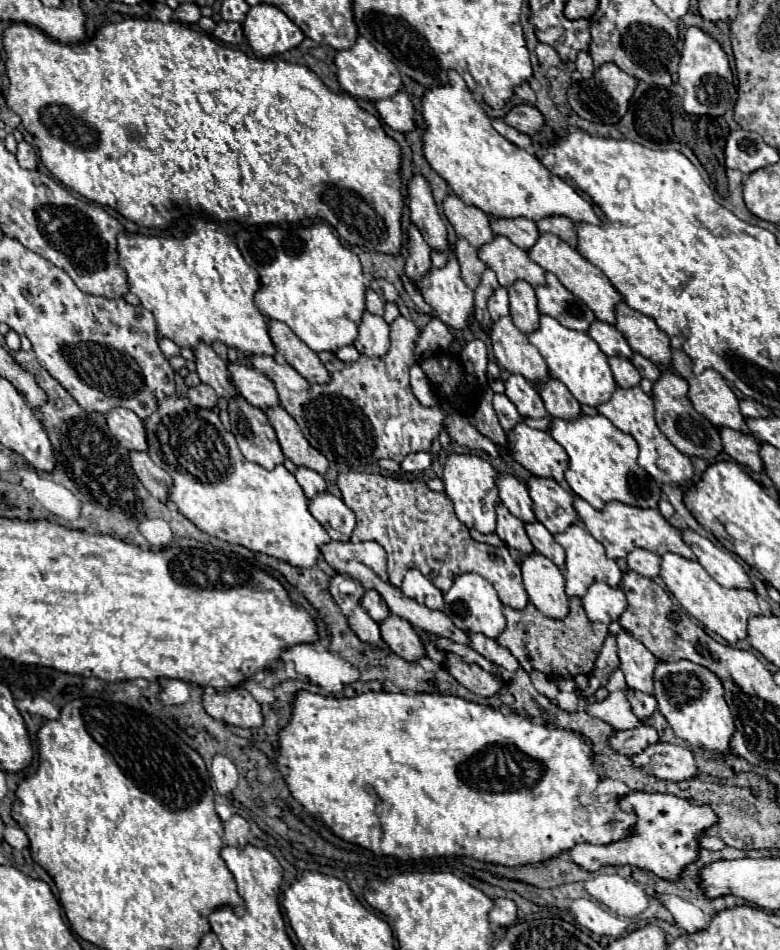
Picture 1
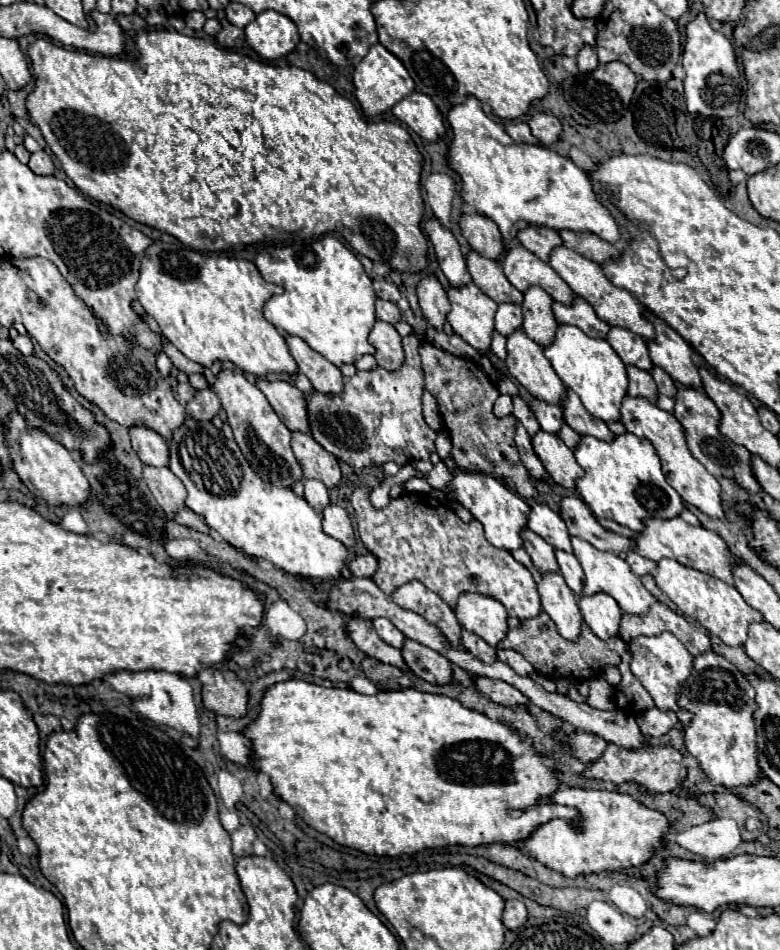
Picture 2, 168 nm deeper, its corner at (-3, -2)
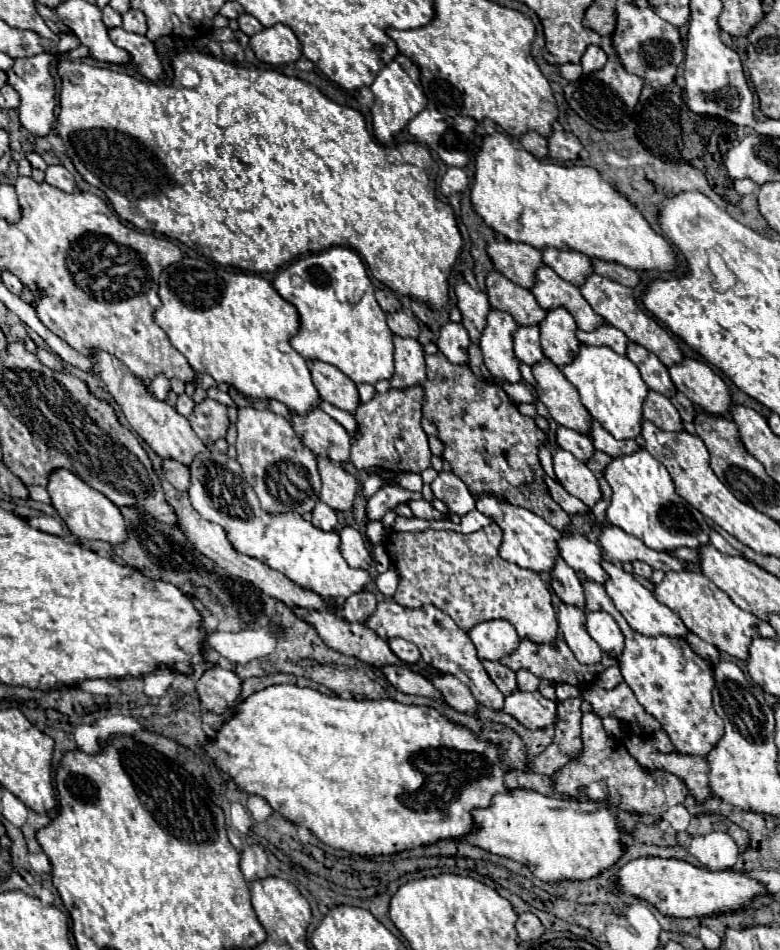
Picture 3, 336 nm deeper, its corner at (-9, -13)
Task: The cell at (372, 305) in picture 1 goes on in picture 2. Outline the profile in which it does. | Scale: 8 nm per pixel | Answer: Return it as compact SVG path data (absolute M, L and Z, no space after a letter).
M376 300L376 316L388 324L396 324L400 322L400 310L394 302L388 302L388 300Z

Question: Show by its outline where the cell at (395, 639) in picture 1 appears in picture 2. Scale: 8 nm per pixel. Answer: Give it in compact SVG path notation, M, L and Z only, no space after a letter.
M406 640L402 646L402 656L410 670L422 680L438 686L452 682L452 662L432 648L426 648L416 640Z

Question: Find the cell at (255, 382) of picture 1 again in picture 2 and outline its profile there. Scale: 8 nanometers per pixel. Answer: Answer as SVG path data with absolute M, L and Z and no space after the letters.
M258 380L256 386L264 392L268 402L272 404L274 412L280 416L280 420L290 428L304 434L310 434L310 422L308 422L308 410L306 410L306 398L304 394L290 382L276 380Z

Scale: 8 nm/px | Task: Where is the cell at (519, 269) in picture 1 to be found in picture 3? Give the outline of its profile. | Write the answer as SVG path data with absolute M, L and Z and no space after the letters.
M540 267L536 271L536 281L530 289L534 299L542 309L564 307L576 319L578 329L594 331L594 327L602 325L604 319L592 311L588 301L580 295L580 289L572 283L560 279L550 267Z

